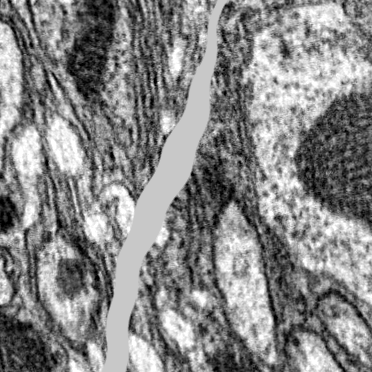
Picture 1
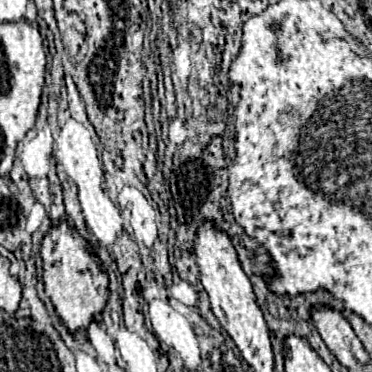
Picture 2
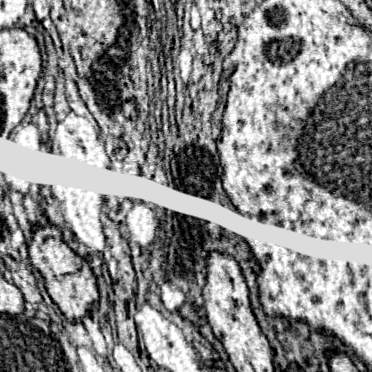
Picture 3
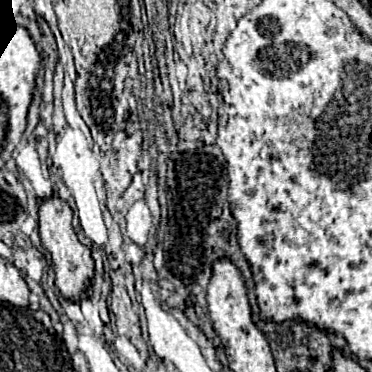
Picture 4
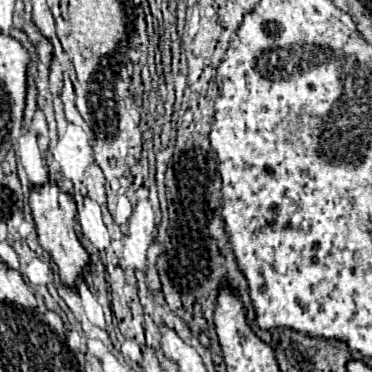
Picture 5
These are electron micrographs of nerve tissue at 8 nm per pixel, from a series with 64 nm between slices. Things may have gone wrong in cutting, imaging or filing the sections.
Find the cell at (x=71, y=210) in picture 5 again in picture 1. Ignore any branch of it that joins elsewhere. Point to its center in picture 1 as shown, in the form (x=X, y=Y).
(x=67, y=282)

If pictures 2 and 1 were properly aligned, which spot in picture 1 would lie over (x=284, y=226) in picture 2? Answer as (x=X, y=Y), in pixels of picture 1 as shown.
(x=299, y=228)

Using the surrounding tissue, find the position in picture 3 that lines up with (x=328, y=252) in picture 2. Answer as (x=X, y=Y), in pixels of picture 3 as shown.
(x=323, y=266)

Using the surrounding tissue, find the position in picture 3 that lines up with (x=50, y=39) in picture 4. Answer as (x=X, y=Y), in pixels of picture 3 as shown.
(x=48, y=45)

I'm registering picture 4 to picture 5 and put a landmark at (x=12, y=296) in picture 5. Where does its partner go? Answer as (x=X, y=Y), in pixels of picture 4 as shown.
(x=9, y=293)

